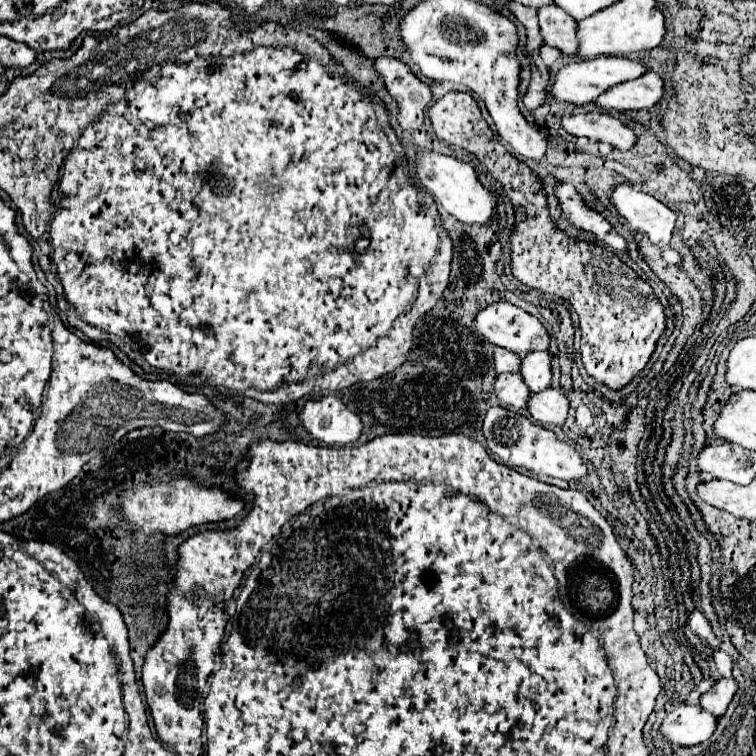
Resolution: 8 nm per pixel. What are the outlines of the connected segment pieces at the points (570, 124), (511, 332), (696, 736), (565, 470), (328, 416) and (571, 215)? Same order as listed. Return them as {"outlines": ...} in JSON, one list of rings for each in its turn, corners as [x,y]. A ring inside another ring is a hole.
{"outlines":[[[[587,112],[563,118],[563,128],[573,136],[587,136],[597,142],[607,142],[619,150],[631,150],[637,142],[637,134],[631,126],[605,112]]],[[[497,302],[497,304],[491,304],[485,310],[481,310],[475,318],[475,326],[491,344],[507,348],[507,350],[519,354],[521,358],[525,358],[525,354],[531,354],[533,350],[549,350],[549,344],[551,344],[549,332],[535,316],[531,316],[525,310],[521,310],[513,304],[507,304],[507,302]]],[[[679,704],[661,724],[661,734],[677,746],[695,746],[709,740],[717,728],[717,716],[699,704]]],[[[501,406],[489,408],[489,412],[485,414],[483,434],[487,438],[489,450],[507,466],[521,466],[521,468],[533,470],[537,474],[547,474],[547,476],[561,478],[567,482],[581,480],[589,474],[587,464],[583,462],[583,458],[579,456],[579,452],[573,446],[557,440],[557,436],[551,430],[535,424],[533,420],[529,420],[513,410],[507,410]]],[[[339,398],[309,400],[299,414],[307,432],[327,446],[345,446],[361,436],[363,422]]],[[[559,184],[555,194],[557,194],[557,200],[561,202],[561,210],[567,214],[567,218],[571,220],[573,226],[587,230],[587,232],[593,232],[599,240],[603,240],[609,248],[613,248],[617,252],[629,250],[627,240],[611,228],[609,220],[601,212],[589,208],[583,202],[581,194],[577,192],[577,188],[573,184]]]]}

